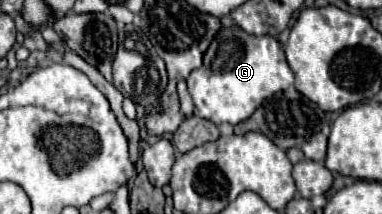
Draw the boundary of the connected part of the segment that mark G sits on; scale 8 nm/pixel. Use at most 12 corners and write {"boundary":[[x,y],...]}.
{"boundary":[[222,26],[186,82],[198,116],[240,124],[294,72],[274,36]]}

